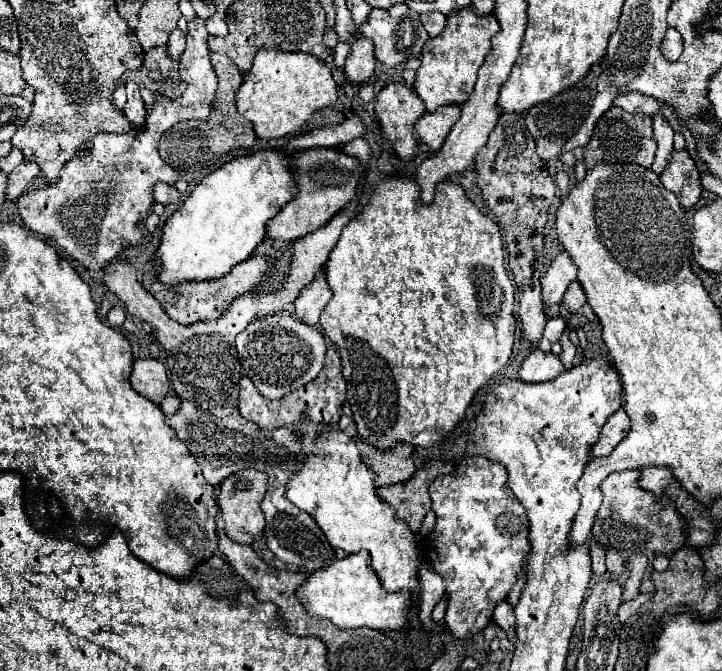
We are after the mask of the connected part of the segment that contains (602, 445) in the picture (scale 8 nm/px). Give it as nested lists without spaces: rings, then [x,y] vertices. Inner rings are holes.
[[[618,409],[604,423],[596,445],[592,447],[592,455],[594,457],[606,457],[626,437],[628,429],[630,429],[630,419],[628,419],[628,415],[626,415],[624,409]]]

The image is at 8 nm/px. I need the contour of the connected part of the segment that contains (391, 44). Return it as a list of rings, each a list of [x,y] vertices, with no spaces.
[[[396,3],[394,7],[390,7],[386,11],[384,9],[372,9],[372,13],[368,15],[368,21],[358,31],[360,31],[360,35],[374,41],[376,59],[388,67],[402,65],[410,57],[420,57],[422,47],[428,41],[428,33],[424,29],[424,25],[420,23],[420,15],[416,11],[412,11],[406,3]]]

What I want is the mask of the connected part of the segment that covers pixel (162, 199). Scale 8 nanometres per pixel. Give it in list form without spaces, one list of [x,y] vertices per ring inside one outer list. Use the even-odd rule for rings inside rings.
[[[158,183],[154,187],[154,199],[156,203],[162,203],[164,207],[170,207],[170,205],[176,205],[180,201],[180,193],[176,187],[170,187],[166,183]]]

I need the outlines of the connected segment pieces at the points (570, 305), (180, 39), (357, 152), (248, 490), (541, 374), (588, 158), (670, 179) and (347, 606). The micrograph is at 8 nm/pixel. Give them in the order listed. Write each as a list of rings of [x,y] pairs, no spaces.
[[[578,281],[570,283],[570,287],[568,287],[568,291],[566,291],[564,299],[562,299],[562,305],[564,305],[568,311],[576,313],[584,303],[586,303],[586,295],[584,295],[580,283],[578,283]]]
[[[174,29],[170,33],[170,39],[168,39],[168,53],[170,53],[170,57],[178,59],[182,55],[184,47],[186,47],[186,35],[180,29]]]
[[[363,138],[354,139],[352,143],[344,145],[344,147],[342,147],[342,151],[346,151],[346,153],[348,153],[348,155],[352,155],[352,157],[356,157],[362,165],[368,165],[368,161],[370,161],[368,145],[367,141]]]
[[[244,469],[244,471],[228,475],[218,485],[220,487],[218,507],[220,507],[222,519],[224,519],[224,531],[232,541],[242,543],[242,545],[252,545],[254,541],[258,541],[264,535],[266,520],[260,511],[260,501],[266,493],[266,483],[268,483],[268,475],[264,475],[262,471]]]
[[[534,349],[520,367],[520,379],[526,383],[544,383],[556,379],[564,371],[560,357]]]
[[[620,107],[608,109],[596,123],[590,143],[584,147],[584,165],[592,169],[596,163],[638,163],[650,167],[656,153],[656,139],[652,133],[652,119],[644,115],[630,115]]]
[[[686,149],[672,151],[672,159],[664,169],[664,175],[660,175],[660,181],[668,191],[672,191],[678,197],[684,211],[694,209],[696,203],[700,201],[702,195],[700,171]]]
[[[360,551],[354,555],[344,557],[342,561],[334,561],[332,565],[310,573],[306,583],[298,589],[298,599],[306,607],[308,615],[312,617],[322,617],[330,619],[336,627],[340,629],[356,629],[356,627],[370,627],[370,629],[380,629],[380,631],[404,631],[408,627],[408,611],[412,609],[412,595],[410,591],[396,591],[390,593],[382,587],[376,571],[372,569],[372,561],[368,551]]]

